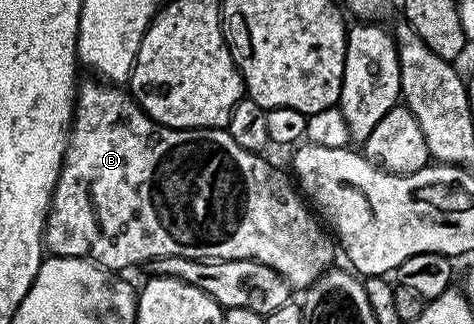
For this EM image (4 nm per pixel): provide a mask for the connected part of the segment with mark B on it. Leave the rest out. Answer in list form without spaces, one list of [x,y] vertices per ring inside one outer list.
[[[90,78],[87,84],[85,81],[79,87],[78,99],[74,102],[74,122],[70,125],[66,158],[50,199],[50,210],[46,214],[45,251],[56,256],[79,256],[81,260],[90,260],[107,270],[122,270],[118,268],[130,268],[133,264],[145,265],[161,256],[179,256],[193,260],[259,260],[264,262],[264,266],[272,266],[272,270],[281,274],[290,283],[291,289],[308,290],[335,263],[336,244],[296,187],[295,181],[289,175],[286,177],[280,169],[273,168],[264,157],[265,155],[244,150],[244,146],[240,146],[240,142],[236,142],[236,138],[232,138],[226,128],[169,128],[158,124],[139,106],[125,87]]]

